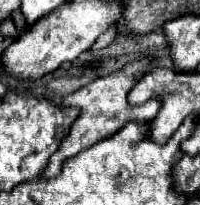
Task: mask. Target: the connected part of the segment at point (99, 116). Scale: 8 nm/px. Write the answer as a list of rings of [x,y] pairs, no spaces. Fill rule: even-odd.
[[[142,58],[142,60],[130,62],[124,70],[108,74],[108,76],[102,76],[102,78],[96,78],[94,82],[82,86],[78,92],[62,98],[62,106],[78,106],[80,108],[80,116],[72,124],[70,134],[58,146],[56,154],[50,158],[50,164],[48,164],[48,168],[44,170],[42,176],[56,176],[60,172],[62,162],[66,158],[76,156],[84,148],[90,148],[96,142],[100,142],[100,140],[116,134],[126,122],[130,122],[130,120],[150,120],[150,118],[154,118],[158,114],[158,110],[162,108],[162,102],[156,100],[156,98],[152,98],[152,100],[148,100],[148,102],[144,102],[140,106],[134,106],[134,108],[128,102],[128,92],[140,80],[140,76],[144,76],[144,72],[150,70],[150,64],[152,64],[152,58]]]

